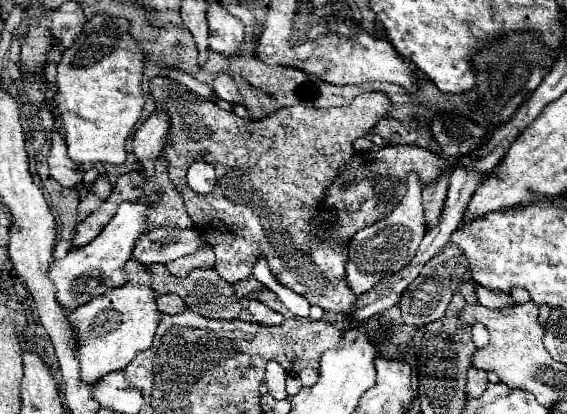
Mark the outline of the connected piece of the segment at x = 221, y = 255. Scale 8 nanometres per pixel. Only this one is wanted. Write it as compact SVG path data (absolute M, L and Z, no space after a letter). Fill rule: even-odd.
M179 83L179 193L185 197L187 213L191 215L195 225L203 227L215 217L225 223L225 227L217 227L205 233L205 239L215 247L215 271L219 273L219 277L223 277L227 283L247 279L253 273L255 259L259 255L265 255L271 273L281 285L303 295L311 305L323 307L327 313L347 317L351 305L355 305L355 301L359 299L357 293L351 293L351 289L347 289L347 249L337 245L335 239L319 241L313 237L315 213L319 213L319 219L331 219L329 213L319 211L325 189L337 177L339 169L353 157L355 139L373 133L375 123L387 117L391 107L393 103L387 93L369 91L361 97L355 97L349 105L343 107L315 109L295 105L279 109L267 119L247 125L235 113L219 109L215 103L205 101L201 95L189 91L185 85ZM201 149L207 151L205 157L201 155ZM195 161L207 161L215 167L217 185L209 195L195 193L185 181L185 173Z

